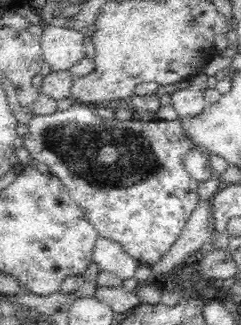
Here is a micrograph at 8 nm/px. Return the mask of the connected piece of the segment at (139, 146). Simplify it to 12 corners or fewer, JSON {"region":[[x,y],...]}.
{"region":[[33,114],[31,160],[157,269],[201,202],[179,118]]}

